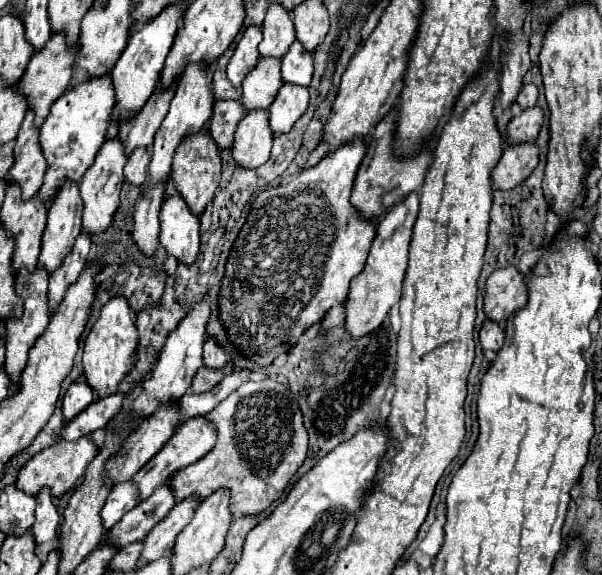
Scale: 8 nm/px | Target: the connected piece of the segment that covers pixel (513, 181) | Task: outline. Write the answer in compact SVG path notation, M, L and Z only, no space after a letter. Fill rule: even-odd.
M528 142L504 148L502 158L496 164L496 170L490 174L490 180L498 190L512 190L532 174L536 164L538 164L536 144Z

